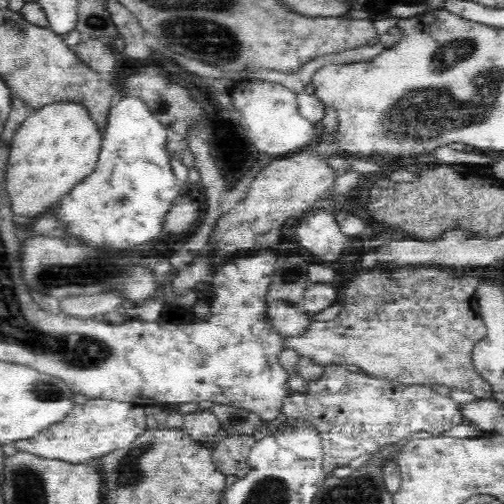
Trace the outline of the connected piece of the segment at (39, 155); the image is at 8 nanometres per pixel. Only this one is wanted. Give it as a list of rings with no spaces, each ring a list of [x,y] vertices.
[[[62,102],[33,110],[11,138],[6,180],[13,212],[30,217],[40,216],[60,204],[66,192],[94,172],[101,139],[88,111],[79,104]]]

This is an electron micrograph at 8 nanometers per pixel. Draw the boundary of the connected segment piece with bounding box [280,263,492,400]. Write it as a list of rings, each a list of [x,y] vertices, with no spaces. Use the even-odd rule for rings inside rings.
[[[422,263],[377,264],[354,276],[344,290],[343,309],[332,320],[309,322],[300,333],[281,337],[282,349],[293,350],[298,357],[306,356],[320,365],[354,363],[366,374],[390,376],[403,384],[444,384],[450,388],[468,390],[477,400],[491,399],[492,389],[474,372],[471,352],[477,340],[487,333],[479,316],[476,290],[481,280],[458,275],[450,266]]]

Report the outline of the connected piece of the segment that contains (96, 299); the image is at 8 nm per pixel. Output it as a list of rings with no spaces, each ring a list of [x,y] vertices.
[[[115,294],[68,295],[59,298],[59,308],[68,314],[86,318],[114,311],[114,306],[121,302],[121,298]]]

